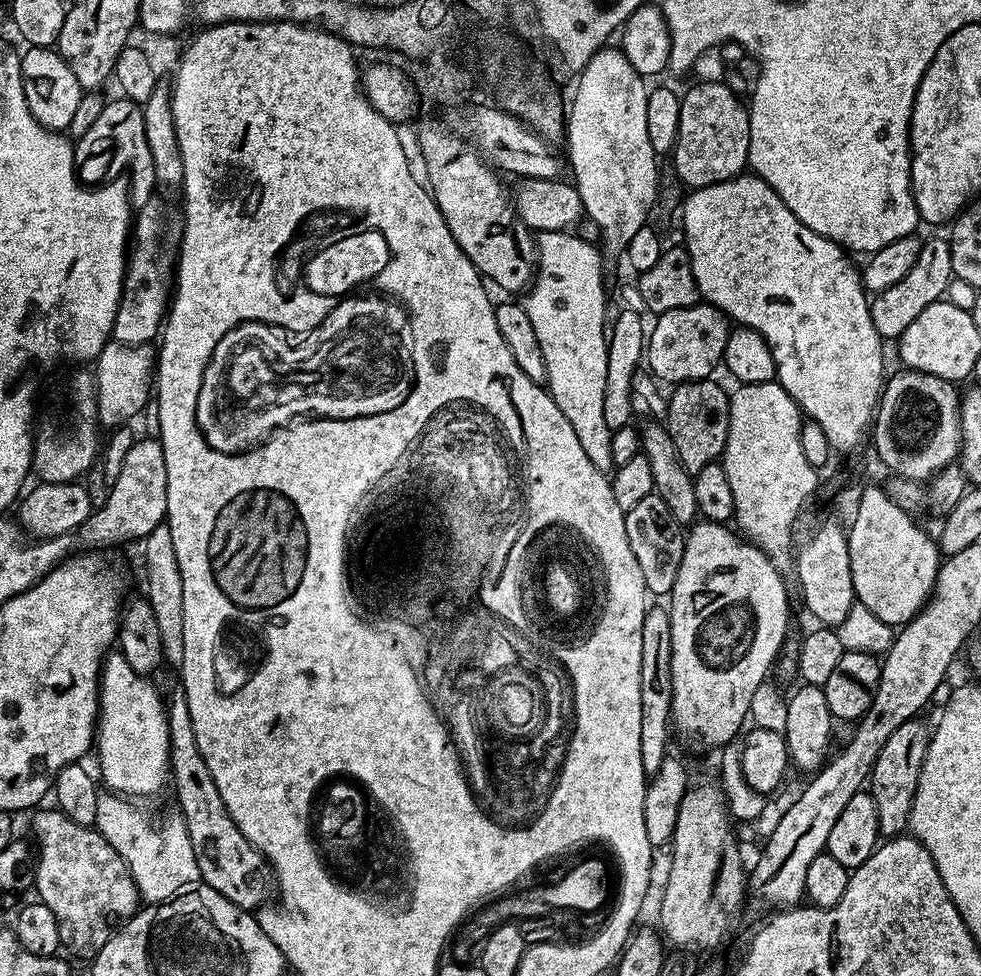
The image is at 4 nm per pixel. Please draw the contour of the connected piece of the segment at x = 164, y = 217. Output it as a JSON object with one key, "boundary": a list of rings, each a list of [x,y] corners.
{"boundary":[[[159,198],[148,200],[134,220],[134,243],[126,260],[124,285],[118,314],[114,318],[112,340],[126,347],[152,344],[166,323],[170,297],[174,292],[174,269],[182,239],[182,224],[172,220],[168,208]]]}

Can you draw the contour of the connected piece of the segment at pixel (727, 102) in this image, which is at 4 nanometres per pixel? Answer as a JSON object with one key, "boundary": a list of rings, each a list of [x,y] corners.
{"boundary":[[[723,82],[696,84],[688,93],[685,91],[681,95],[678,138],[670,153],[670,161],[685,189],[695,190],[733,180],[748,168],[749,109],[742,101]]]}

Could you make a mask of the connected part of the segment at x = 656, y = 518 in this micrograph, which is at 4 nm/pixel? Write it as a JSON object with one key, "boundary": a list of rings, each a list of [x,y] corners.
{"boundary":[[[655,494],[642,498],[638,506],[624,513],[624,521],[626,538],[630,538],[630,550],[634,550],[634,558],[642,570],[649,593],[653,597],[667,597],[678,578],[678,566],[682,566],[685,529],[676,521],[674,514],[670,514],[666,502],[662,502],[662,498]]]}

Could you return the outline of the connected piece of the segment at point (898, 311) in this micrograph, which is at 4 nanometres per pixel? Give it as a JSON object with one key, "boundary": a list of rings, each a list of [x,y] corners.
{"boundary":[[[925,239],[920,246],[918,262],[910,266],[910,274],[906,274],[902,282],[894,282],[890,290],[882,290],[871,297],[870,318],[874,322],[874,330],[878,330],[885,341],[895,341],[906,330],[906,326],[910,326],[910,322],[914,322],[914,318],[918,318],[918,314],[926,310],[926,306],[945,299],[944,291],[953,280],[951,243],[947,239]]]}

